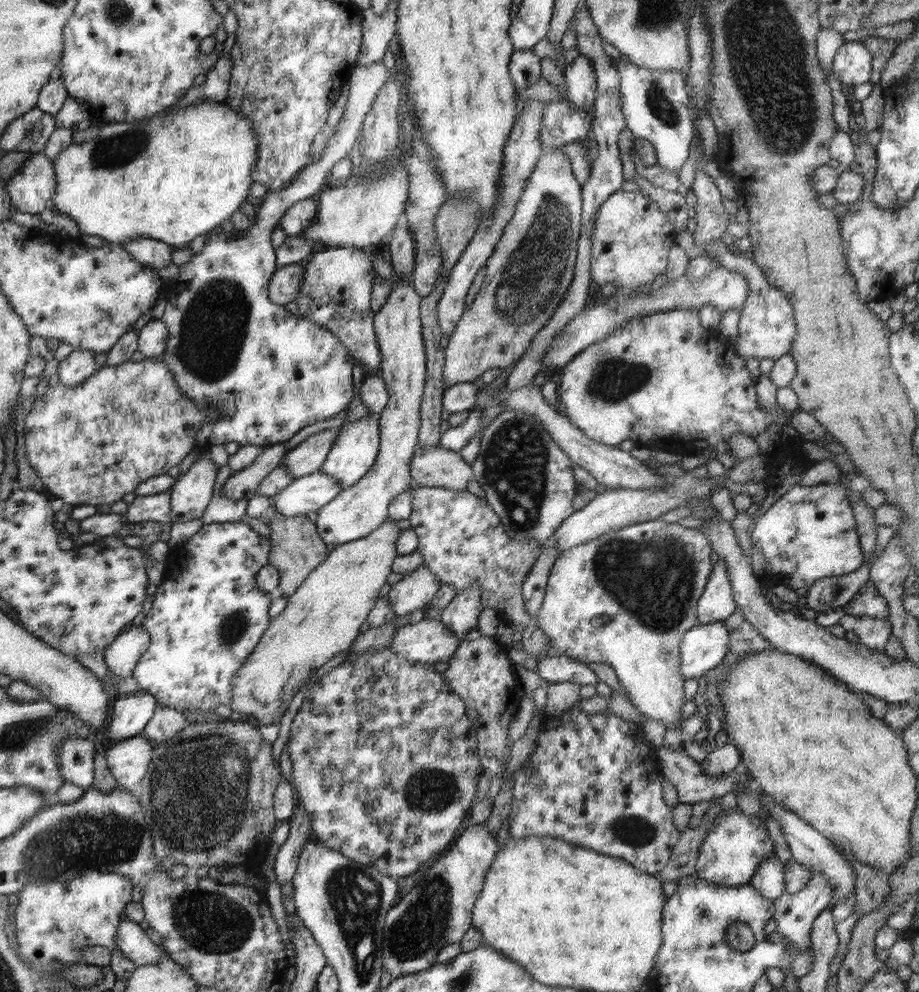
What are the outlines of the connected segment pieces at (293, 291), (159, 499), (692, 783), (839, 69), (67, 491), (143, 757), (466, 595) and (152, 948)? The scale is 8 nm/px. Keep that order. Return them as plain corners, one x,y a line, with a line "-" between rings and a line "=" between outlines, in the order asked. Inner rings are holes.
300,264
282,266
271,279
269,294
279,305
295,301
303,286
303,270
=
171,488
150,496
137,496
129,505
126,514
129,526
147,521
160,524
171,522
=
660,746
660,750
658,750
658,767
662,768
664,779
675,787
679,802
691,805
724,797
724,794
730,792
740,792
742,788
748,788
752,780
752,776
743,763
738,764
738,767
728,774
720,774
716,777
708,776
703,773
702,764
693,760
684,750
672,750
668,746
=
845,42
832,63
835,77
853,86
871,82
873,54
861,42
=
144,357
140,361
130,360
118,366
104,366
95,374
92,374
92,377
89,377
87,381
76,387
64,387
58,382
56,386
49,388
42,397
35,401
28,415
24,415
24,448
26,449
26,456
28,456
28,462
36,470
44,488
51,493
51,496
60,498
64,503
73,506
111,506
117,500
122,500
126,493
132,493
141,482
166,474
170,468
178,466
194,450
194,436
197,436
197,432
199,432
200,426
204,422
202,418
204,418
204,412
201,411
201,407
183,393
176,379
172,376
172,371
168,368
168,365
161,358
=
143,736
113,742
107,748
108,768
118,787
137,793
150,771
154,744
=
469,586
458,591
441,610
440,621
458,640
462,640
468,632
477,627
478,616
483,610
480,599
481,586
=
125,919
120,922
116,944
126,958
132,960
135,966
154,964
168,955
163,946
158,946
146,934
145,924

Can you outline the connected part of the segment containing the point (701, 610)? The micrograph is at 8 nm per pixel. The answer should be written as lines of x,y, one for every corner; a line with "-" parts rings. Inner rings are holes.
719,559
714,565
704,592
697,602
698,623
724,621
737,606
733,599
733,590
728,578
725,562

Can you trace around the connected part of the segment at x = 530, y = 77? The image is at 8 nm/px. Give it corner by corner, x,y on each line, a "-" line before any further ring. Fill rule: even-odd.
531,49
515,50
511,54
509,73
519,91
531,87
541,78
540,60

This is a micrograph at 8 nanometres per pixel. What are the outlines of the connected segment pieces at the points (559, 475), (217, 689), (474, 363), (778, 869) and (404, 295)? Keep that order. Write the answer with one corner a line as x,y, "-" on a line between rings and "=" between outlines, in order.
502,411
494,421
481,432
480,454
471,467
474,480
485,492
485,501
500,518
505,533
512,540
533,538
545,543
564,522
575,512
572,507
577,484
570,457
554,442
550,433
543,429
536,417
522,411
=
240,522
203,524
201,529
192,535
186,542
183,542
179,549
173,550
168,558
168,569
164,580
157,586
153,595
153,604
146,618
142,621
144,630
149,634
150,644
146,652
140,657
138,664
133,668
134,680
138,681
141,690
146,691
156,698
158,704
165,707
182,711
186,716
190,709
198,711
198,714
208,714
208,712
223,712
231,700
231,682
235,677
236,669
239,669
243,662
254,652
256,645
271,624
270,604
272,595
264,590
260,590
257,582
259,570
270,564
270,554
272,553
272,542
267,537
263,537
250,525
=
542,148
543,153
516,203
514,216
504,227
502,237
485,265
486,277
480,292
465,308
449,336
448,346
443,349
445,390
459,383
476,382
488,370
513,366
526,352
536,333
552,318
573,280
577,244
581,237
582,187
561,148
=
768,858
768,860
760,862
760,866
754,871
749,884
759,890
764,898
775,901
785,892
784,871
785,865
778,859
=
392,270
390,286
393,287
388,301
384,302
382,309
374,312
375,334
378,336
379,349
382,351
382,365
380,376
388,391
388,402
382,412
379,412
380,425
379,457
376,459
370,472
356,485
342,489
334,499
317,510
316,526
323,541
327,544
343,545
360,540
374,533
380,525
388,520
388,506
390,502
411,488
414,483
412,476
412,460
419,444
419,428
421,425
421,402
423,399
424,384
426,379
426,359
423,334
421,333
420,304
422,298
415,291
412,282
400,279

